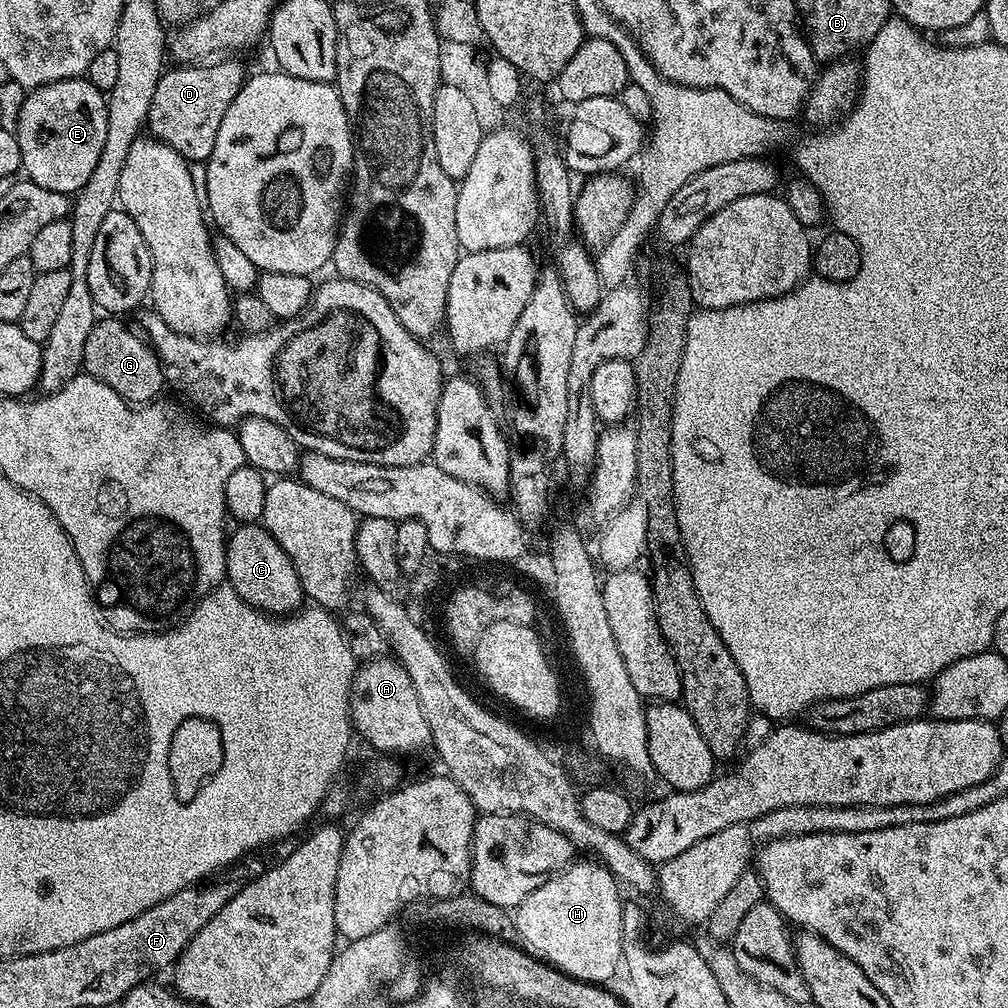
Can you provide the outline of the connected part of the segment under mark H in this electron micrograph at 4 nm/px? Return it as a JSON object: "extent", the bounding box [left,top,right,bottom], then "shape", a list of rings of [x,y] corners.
{"extent":[514,859,626,985],"shape":[[[577,859],[568,865],[563,872],[548,877],[548,881],[538,890],[526,894],[522,902],[514,909],[519,943],[525,952],[543,960],[545,964],[552,965],[567,976],[576,980],[587,980],[589,984],[603,985],[616,972],[616,967],[621,967],[626,933],[624,931],[625,905],[620,904],[621,885],[618,883],[611,870],[599,862],[591,859]]]}

